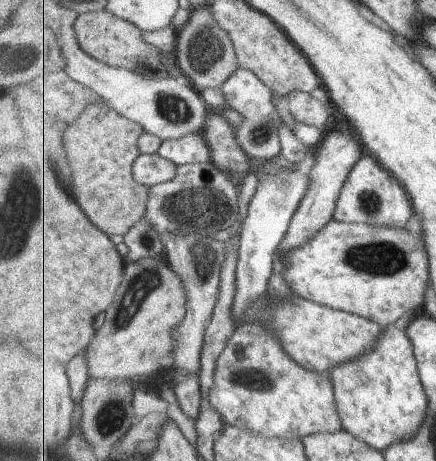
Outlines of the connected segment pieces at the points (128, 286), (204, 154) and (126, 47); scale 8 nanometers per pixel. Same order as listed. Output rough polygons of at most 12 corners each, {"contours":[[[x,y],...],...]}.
{"contours":[[[165,255],[128,263],[85,356],[91,377],[168,364],[188,313]],[[205,130],[163,141],[158,153],[178,166],[212,158]],[[107,10],[79,15],[82,49],[142,77],[169,77],[161,54],[136,24]]]}

